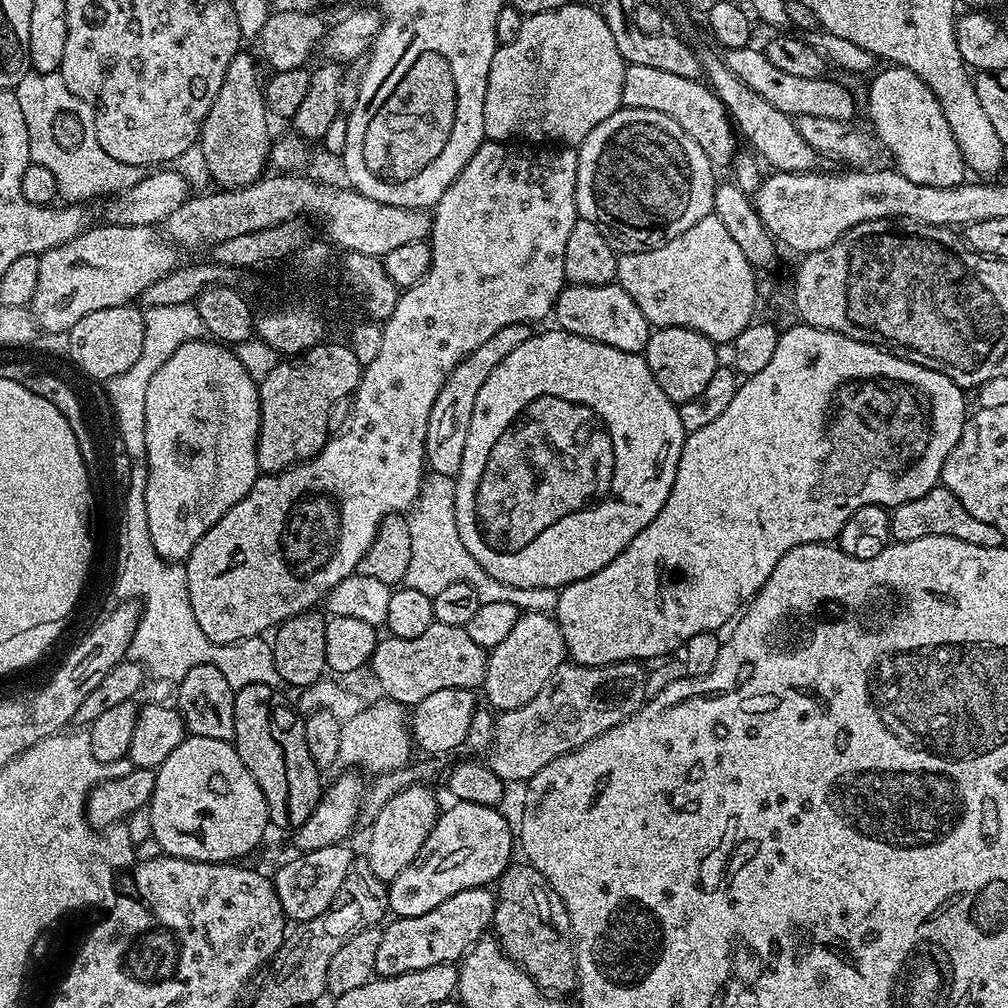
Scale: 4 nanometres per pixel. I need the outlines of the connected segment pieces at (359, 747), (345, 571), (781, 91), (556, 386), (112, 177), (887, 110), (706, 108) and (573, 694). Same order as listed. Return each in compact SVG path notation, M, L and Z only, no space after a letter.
M379 698L372 705L364 706L360 713L341 726L341 741L335 767L340 770L356 769L365 773L397 772L399 768L409 767L408 758L414 753L410 730L406 721L405 705L396 700Z
M485 142L480 149L466 162L462 174L450 182L446 194L436 203L432 212L432 265L428 273L414 286L401 291L398 302L394 306L394 314L383 321L381 327L382 346L378 354L369 364L363 365L360 384L350 397L352 413L348 416L348 425L340 433L333 435L324 443L323 450L316 456L299 464L294 464L283 472L261 475L254 482L250 494L242 498L215 524L190 550L184 564L186 582L189 583L190 604L193 606L195 621L198 622L202 634L215 644L236 644L239 640L248 640L252 636L263 637L271 633L283 620L289 620L303 612L315 609L316 603L327 597L328 591L342 578L353 575L359 569L366 550L370 550L370 542L378 534L378 526L390 515L404 514L416 503L420 493L420 484L426 475L426 426L430 422L430 410L434 410L434 398L438 398L438 390L446 382L446 378L458 366L465 356L470 355L486 338L498 334L502 326L515 324L531 325L532 320L544 320L553 315L556 299L564 287L564 255L566 254L566 238L570 238L570 230L574 230L574 222L578 218L576 210L576 175L578 174L577 149L572 146L521 146L516 142Z
M747 46L740 49L727 49L723 53L726 66L742 80L750 90L762 94L766 102L770 102L775 109L784 111L786 115L797 118L800 115L813 115L815 117L832 118L851 121L852 115L858 112L854 97L839 80L828 80L824 76L818 78L798 78L794 74L785 74L764 56L759 47Z
M551 331L541 336L540 333L533 334L526 342L522 342L522 346L518 346L518 350L510 350L510 354L506 354L506 358L502 358L502 362L490 370L490 378L482 382L482 390L478 390L478 398L474 401L474 414L470 414L470 434L466 434L462 466L454 477L454 514L462 546L474 554L474 562L478 562L478 566L482 566L490 578L498 578L498 582L515 588L559 590L614 562L614 558L622 554L626 546L630 546L632 539L643 528L650 526L658 510L662 510L674 486L674 474L678 470L686 435L678 405L662 394L662 386L654 382L654 374L650 374L650 366L641 353L618 350L614 346L606 346L602 342L587 340L569 332Z
M30 70L18 81L14 91L22 118L26 118L31 163L46 166L46 170L54 173L60 196L66 198L65 201L85 202L95 196L125 192L145 176L145 169L118 162L118 158L110 158L110 154L98 146L94 109L68 89L59 72Z
M888 66L885 69L885 72L877 71L869 83L866 115L876 131L875 139L888 147L896 159L895 167L910 182L943 188L965 183L966 165L934 90L908 68Z
M650 66L625 67L622 78L622 105L626 108L645 108L658 110L666 114L702 146L702 154L710 158L713 166L731 165L734 160L732 152L732 134L734 125L732 117L724 111L724 103L717 100L716 93L708 84L694 78L678 78L667 70L650 70Z
M635 660L598 666L560 664L550 682L546 682L526 706L496 716L496 732L486 752L488 767L506 782L526 782L534 778L542 766L550 766L554 758L562 758L562 754L586 746L586 742L598 738L598 734L614 730L614 726L626 722L626 718L646 703L649 692L644 668L643 663Z

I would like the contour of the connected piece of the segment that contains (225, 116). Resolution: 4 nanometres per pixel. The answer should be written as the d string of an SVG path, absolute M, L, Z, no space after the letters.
M241 50L226 66L226 75L222 77L222 86L210 106L210 114L206 114L204 124L200 127L198 146L202 150L202 158L206 158L208 175L213 185L221 189L244 188L248 184L261 179L265 175L266 165L270 160L270 153L274 143L274 136L268 133L270 113L264 107L264 89L261 77L256 77L257 59L251 51Z

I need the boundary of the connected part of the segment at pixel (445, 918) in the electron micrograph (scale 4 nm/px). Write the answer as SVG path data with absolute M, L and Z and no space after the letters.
M491 887L471 888L454 894L454 898L446 898L442 906L434 906L426 914L402 916L393 919L393 924L385 923L382 942L378 942L376 976L397 976L410 970L426 970L426 966L456 964L487 933L484 931L492 928L495 909L496 897Z

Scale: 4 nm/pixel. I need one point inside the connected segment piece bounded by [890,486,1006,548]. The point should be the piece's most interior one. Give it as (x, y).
(936, 514)

